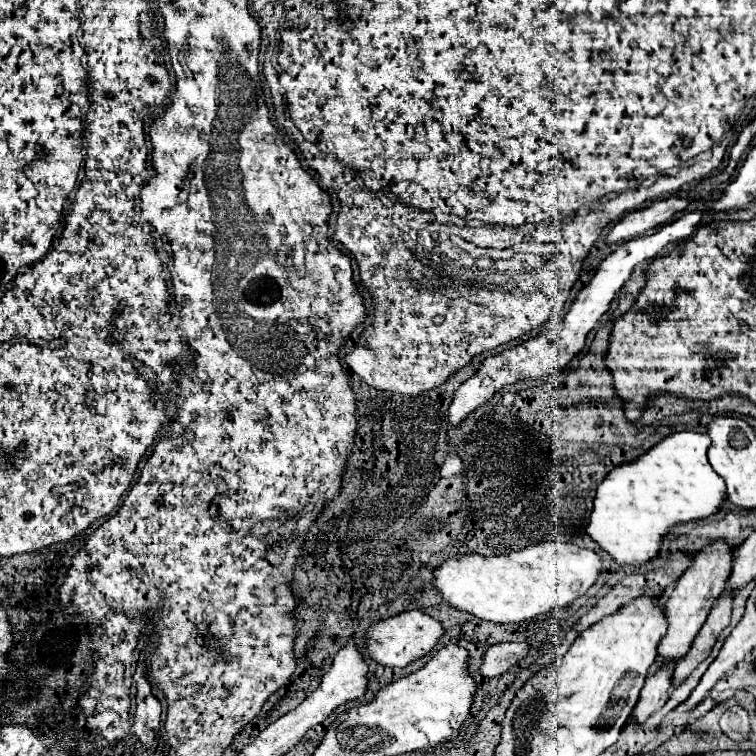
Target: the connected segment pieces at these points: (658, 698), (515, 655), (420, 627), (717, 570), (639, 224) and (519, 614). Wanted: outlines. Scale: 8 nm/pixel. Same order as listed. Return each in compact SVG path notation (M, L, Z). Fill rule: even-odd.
M665 668L665 672L653 672L653 676L649 676L645 680L639 702L637 702L637 706L633 708L633 714L631 714L635 724L643 726L647 722L647 718L653 712L657 712L669 700L671 672L673 672L673 668Z
M503 642L503 644L495 644L483 656L481 674L487 676L487 678L501 676L509 668L513 668L519 660L523 660L527 656L527 652L529 652L529 644L527 642Z
M409 610L409 612L401 612L393 618L375 622L369 628L369 636L367 636L367 648L373 660L377 660L383 666L397 666L397 668L405 668L411 662L427 656L435 644L439 642L439 638L443 636L443 626L439 620L431 618L429 614L423 614L419 610Z
M709 544L709 548L701 550L693 566L679 578L677 586L669 594L665 602L665 620L667 620L667 632L663 634L659 646L657 646L657 658L663 666L673 666L679 662L691 648L693 638L701 630L701 626L707 620L707 614L711 612L715 600L725 590L725 576L729 576L729 568L733 562L733 552L725 548L725 544Z
M671 196L667 200L657 200L653 202L649 208L639 210L639 212L631 212L627 214L627 218L623 218L619 222L619 226L615 226L611 230L609 242L617 242L617 240L625 240L625 238L635 238L641 236L647 230L653 230L665 222L669 222L673 218L673 214L685 212L691 200L687 198L679 198L679 196Z
M543 542L493 558L479 554L451 558L435 570L435 586L459 610L489 622L513 624L545 612L565 610L573 600L587 594L601 570L601 558L593 550L563 542Z

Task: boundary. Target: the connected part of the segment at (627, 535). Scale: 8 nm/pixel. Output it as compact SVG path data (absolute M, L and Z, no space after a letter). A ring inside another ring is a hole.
M693 430L675 432L665 440L661 440L655 448L651 448L639 460L613 468L597 488L595 508L591 512L587 534L623 566L625 564L643 566L653 558L657 558L663 536L667 536L675 524L713 516L721 510L727 498L721 476L711 468L707 460L709 446L711 446L711 438L703 432L693 432Z

